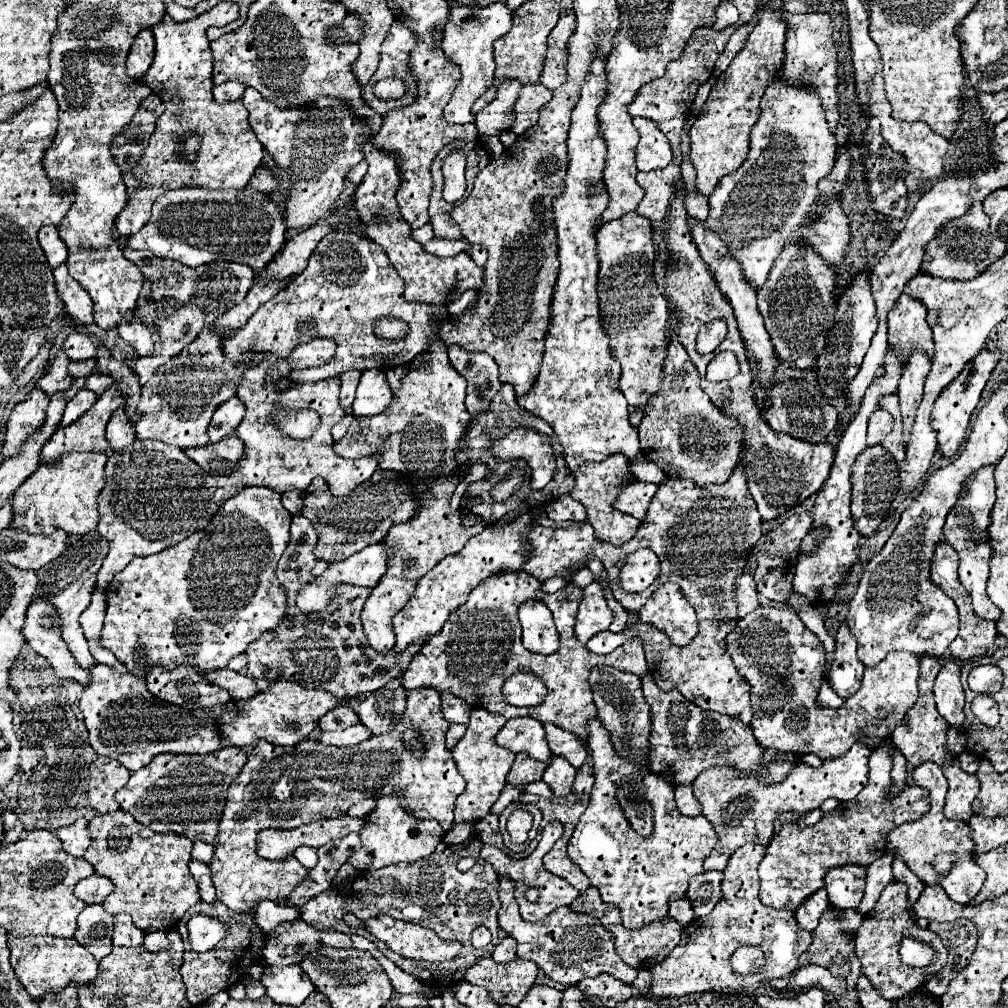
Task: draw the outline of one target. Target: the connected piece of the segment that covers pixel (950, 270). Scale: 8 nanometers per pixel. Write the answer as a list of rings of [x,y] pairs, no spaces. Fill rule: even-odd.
[[[974,202],[972,208],[962,218],[956,218],[938,230],[936,238],[926,246],[922,270],[930,276],[938,276],[944,280],[972,280],[974,276],[980,276],[988,268],[982,266],[982,260],[1002,258],[1004,252],[1006,252],[1006,242],[998,240],[988,230],[988,220],[982,210],[982,202]]]

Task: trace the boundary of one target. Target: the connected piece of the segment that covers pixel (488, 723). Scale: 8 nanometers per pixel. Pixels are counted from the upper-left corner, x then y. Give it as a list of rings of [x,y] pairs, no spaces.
[[[476,708],[472,710],[470,724],[464,738],[452,748],[456,768],[466,780],[466,790],[456,800],[454,824],[460,824],[460,822],[478,824],[490,812],[492,804],[498,800],[500,790],[506,784],[506,774],[514,762],[514,752],[508,752],[506,748],[498,748],[494,742],[494,736],[504,726],[504,722],[506,722],[504,716],[490,714],[484,708]]]

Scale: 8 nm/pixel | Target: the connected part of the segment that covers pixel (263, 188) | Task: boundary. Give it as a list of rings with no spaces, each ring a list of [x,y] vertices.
[[[258,166],[256,174],[252,176],[252,180],[250,180],[248,186],[256,188],[256,190],[260,190],[260,192],[272,194],[272,192],[278,188],[278,180],[276,180],[276,178],[274,178],[274,176],[264,168],[264,166]]]

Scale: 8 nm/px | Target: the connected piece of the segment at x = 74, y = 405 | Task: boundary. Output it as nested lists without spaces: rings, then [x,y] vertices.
[[[80,390],[70,402],[68,402],[68,406],[66,406],[66,410],[64,410],[64,416],[62,416],[62,426],[66,426],[66,424],[72,424],[74,420],[78,420],[94,402],[98,400],[98,396],[94,394],[94,392],[90,392],[90,390]]]

